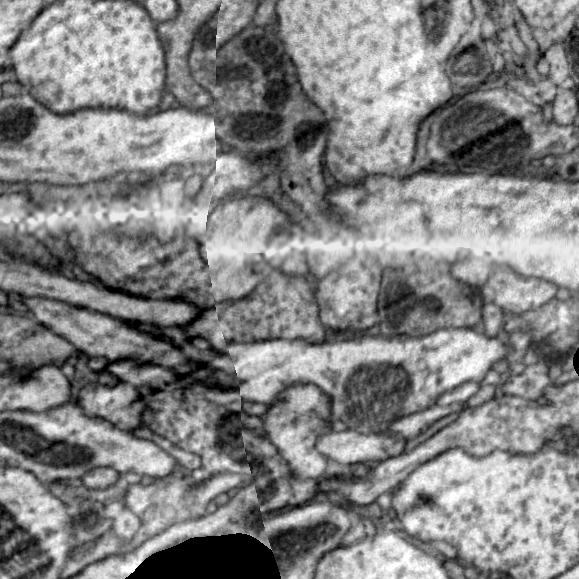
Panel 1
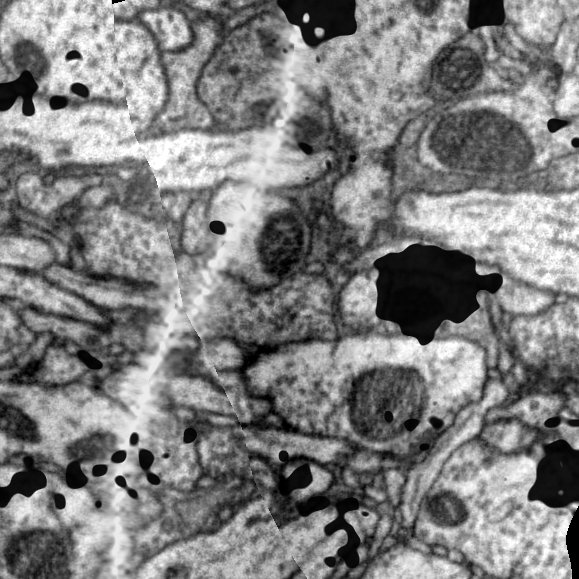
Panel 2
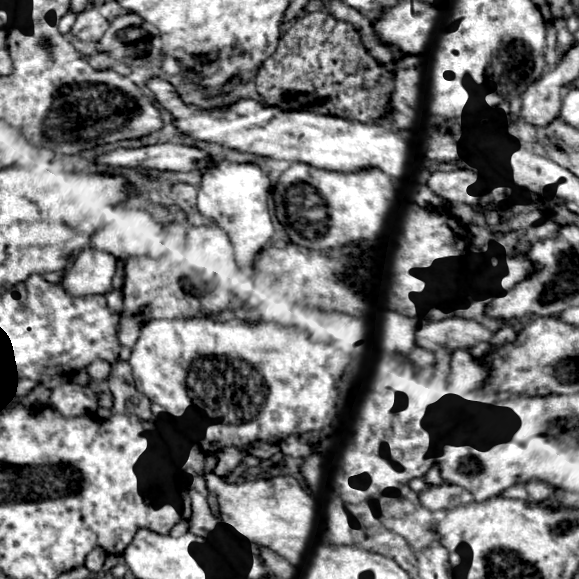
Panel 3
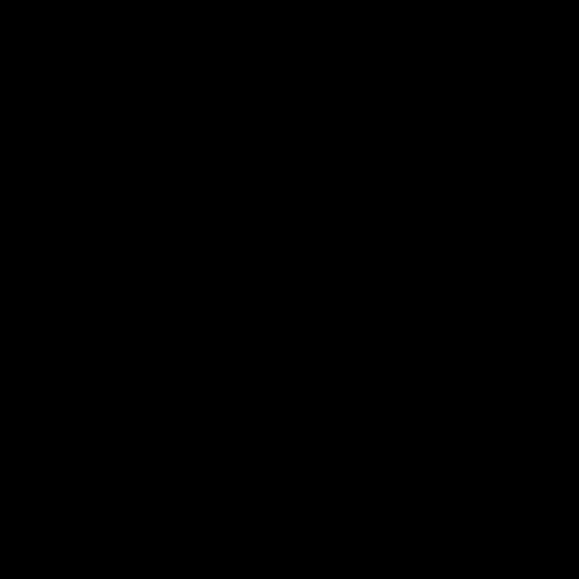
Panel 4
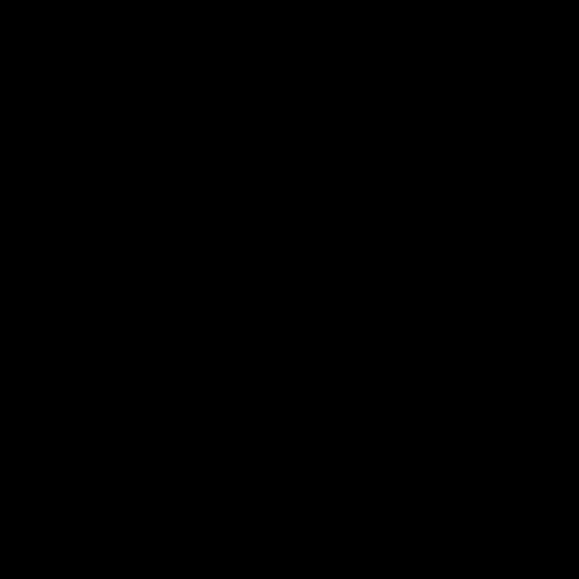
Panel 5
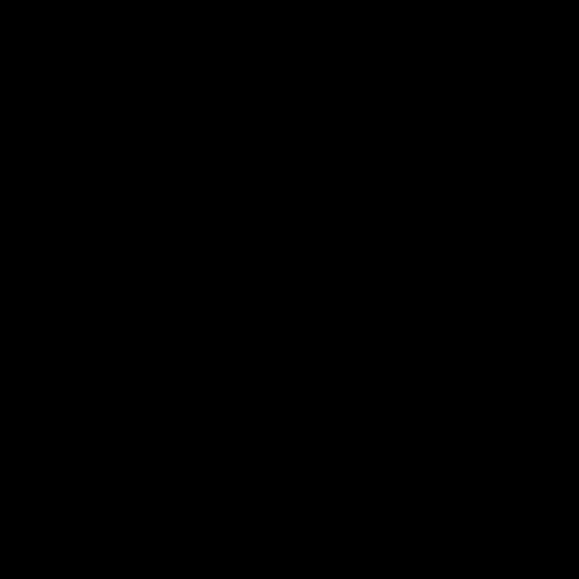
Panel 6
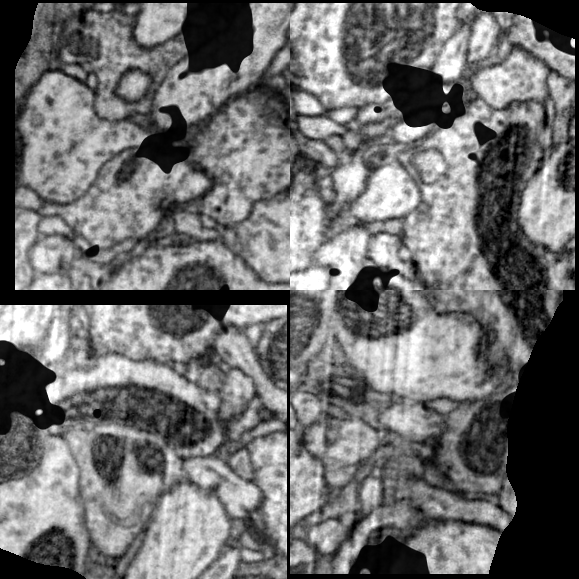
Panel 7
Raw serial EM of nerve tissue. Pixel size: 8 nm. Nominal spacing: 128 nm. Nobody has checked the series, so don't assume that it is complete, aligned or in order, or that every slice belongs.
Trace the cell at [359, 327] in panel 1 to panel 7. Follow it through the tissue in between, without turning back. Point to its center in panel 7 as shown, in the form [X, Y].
[391, 192]

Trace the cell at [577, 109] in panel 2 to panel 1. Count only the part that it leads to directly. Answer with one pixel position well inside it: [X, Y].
[564, 104]

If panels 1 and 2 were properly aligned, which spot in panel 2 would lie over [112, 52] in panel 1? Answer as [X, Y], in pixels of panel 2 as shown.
[103, 44]

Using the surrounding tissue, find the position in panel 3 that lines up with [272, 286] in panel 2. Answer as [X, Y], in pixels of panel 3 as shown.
[330, 264]

